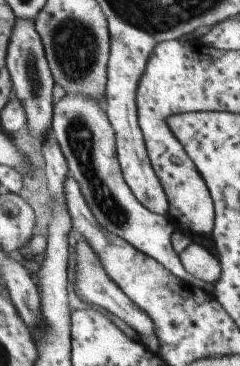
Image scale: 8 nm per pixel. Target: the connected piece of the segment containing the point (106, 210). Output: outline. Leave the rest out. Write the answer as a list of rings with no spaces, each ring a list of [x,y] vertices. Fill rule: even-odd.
[[[66,94],[54,105],[51,131],[67,158],[71,175],[79,182],[90,210],[99,223],[106,230],[130,241],[131,245],[160,261],[177,277],[212,293],[215,284],[209,284],[191,275],[174,248],[172,237],[175,223],[167,215],[153,213],[143,205],[126,182],[118,156],[117,133],[106,112],[105,98],[96,102],[82,95]]]

